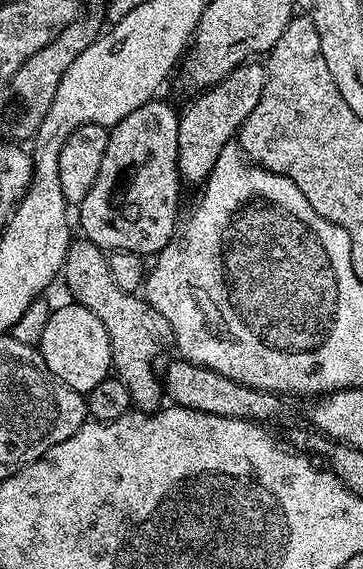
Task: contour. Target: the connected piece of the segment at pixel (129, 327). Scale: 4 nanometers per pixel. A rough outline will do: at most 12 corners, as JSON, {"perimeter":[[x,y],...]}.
{"perimeter":[[75,238],[70,299],[105,326],[114,375],[141,412],[164,403],[175,348],[162,308],[126,292],[108,253]]}

